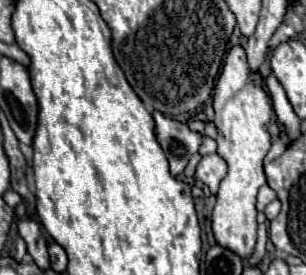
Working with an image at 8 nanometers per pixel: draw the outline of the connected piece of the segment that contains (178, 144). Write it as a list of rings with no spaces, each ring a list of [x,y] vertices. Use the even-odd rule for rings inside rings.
[[[153,112],[153,118],[157,124],[157,140],[163,148],[163,152],[167,154],[171,174],[179,176],[179,174],[183,174],[191,154],[197,152],[197,148],[201,144],[201,134],[191,132],[187,128],[187,124],[171,120],[171,118],[163,116],[161,112]]]

